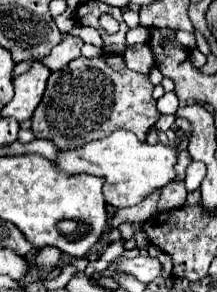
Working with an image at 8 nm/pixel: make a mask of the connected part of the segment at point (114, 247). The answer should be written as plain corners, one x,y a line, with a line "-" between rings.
117,240
112,242
106,251
103,253
101,257
101,263
102,264
109,264
112,260
114,260
116,257
120,256
121,252
123,252
124,249
124,244
126,241
124,240

